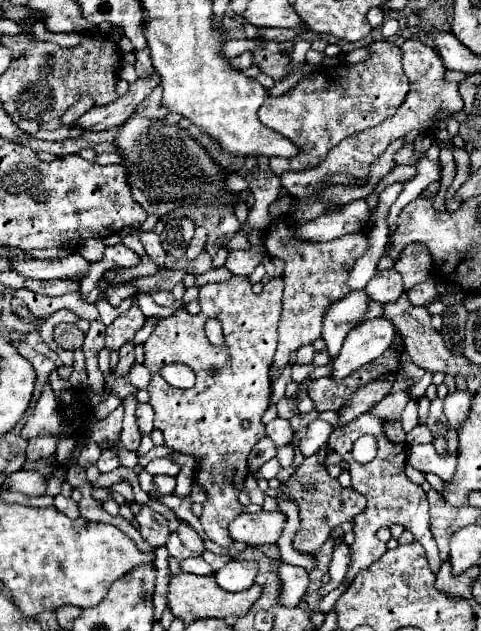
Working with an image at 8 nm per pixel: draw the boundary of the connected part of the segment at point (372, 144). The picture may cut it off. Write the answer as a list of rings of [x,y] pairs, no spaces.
[[[404,40],[402,44],[402,62],[404,62],[404,72],[410,80],[410,90],[408,96],[404,100],[404,104],[398,108],[398,112],[394,116],[390,116],[388,120],[384,120],[382,124],[378,124],[376,128],[370,130],[362,130],[358,134],[352,134],[348,138],[344,138],[344,142],[340,142],[336,148],[330,150],[330,154],[326,156],[326,160],[312,170],[306,172],[286,172],[280,176],[282,186],[288,190],[288,194],[292,198],[310,198],[310,196],[318,196],[326,184],[324,178],[332,176],[332,174],[350,174],[358,180],[368,180],[370,176],[370,166],[380,158],[380,154],[398,138],[406,136],[412,130],[426,130],[432,128],[438,120],[438,112],[446,110],[446,112],[460,112],[464,106],[464,100],[458,92],[458,84],[450,84],[446,80],[446,68],[444,62],[440,58],[440,54],[422,44],[420,40]]]

